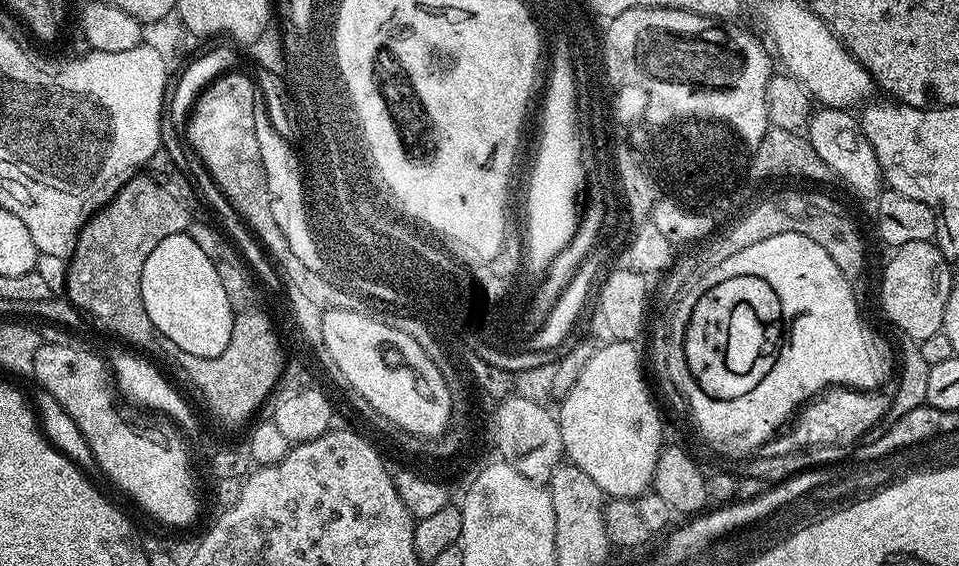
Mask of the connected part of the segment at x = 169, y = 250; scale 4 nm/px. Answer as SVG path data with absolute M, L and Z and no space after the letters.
M174 230L154 250L150 250L150 258L146 258L146 266L142 266L140 279L142 302L146 306L146 314L150 314L150 322L161 335L167 338L169 344L178 346L186 354L195 356L201 362L211 362L216 356L226 350L230 344L230 330L232 329L232 300L226 296L225 287L214 268L214 263L206 257L187 231Z

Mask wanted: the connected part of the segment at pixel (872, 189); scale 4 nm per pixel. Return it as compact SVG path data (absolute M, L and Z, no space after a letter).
M821 107L819 111L813 111L807 121L807 140L813 144L818 157L822 158L833 177L841 176L857 197L867 195L875 201L882 191L882 173L878 158L860 126L859 119L855 115L852 117L853 113L843 108Z

